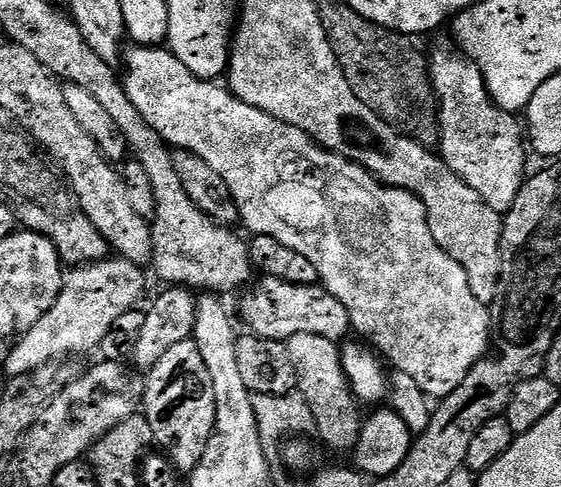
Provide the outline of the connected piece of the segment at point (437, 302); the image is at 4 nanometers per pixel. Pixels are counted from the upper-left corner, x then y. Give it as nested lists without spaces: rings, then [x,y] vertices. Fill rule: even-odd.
[[[136,45],[132,47],[132,50],[130,49],[126,53],[128,74],[125,72],[122,80],[130,103],[138,107],[138,115],[142,115],[142,119],[146,119],[146,123],[150,123],[150,127],[154,127],[154,131],[158,131],[158,135],[162,135],[162,139],[167,141],[169,146],[186,153],[196,153],[206,163],[210,163],[210,167],[214,167],[218,175],[222,175],[226,187],[230,187],[230,195],[240,212],[240,221],[249,229],[249,234],[258,237],[273,237],[278,239],[278,243],[286,243],[286,247],[306,255],[306,259],[310,259],[310,263],[314,263],[318,271],[319,284],[328,289],[330,295],[334,295],[338,303],[342,303],[342,307],[346,307],[352,329],[360,332],[365,337],[361,338],[393,370],[410,375],[422,391],[430,396],[441,399],[449,397],[458,387],[458,383],[462,383],[462,379],[466,379],[468,372],[489,352],[492,319],[489,306],[478,303],[478,299],[474,299],[474,291],[470,291],[470,279],[466,279],[466,271],[462,271],[462,267],[454,263],[454,259],[450,259],[450,255],[446,255],[442,247],[438,247],[430,231],[428,212],[424,204],[409,189],[396,189],[392,185],[386,185],[374,174],[367,173],[361,165],[355,165],[342,155],[323,149],[310,135],[298,131],[298,127],[290,127],[290,123],[282,123],[274,119],[274,115],[266,115],[266,111],[258,111],[258,107],[250,107],[250,103],[242,103],[242,99],[233,97],[227,88],[219,89],[216,86],[219,84],[215,80],[195,77],[167,48]]]

